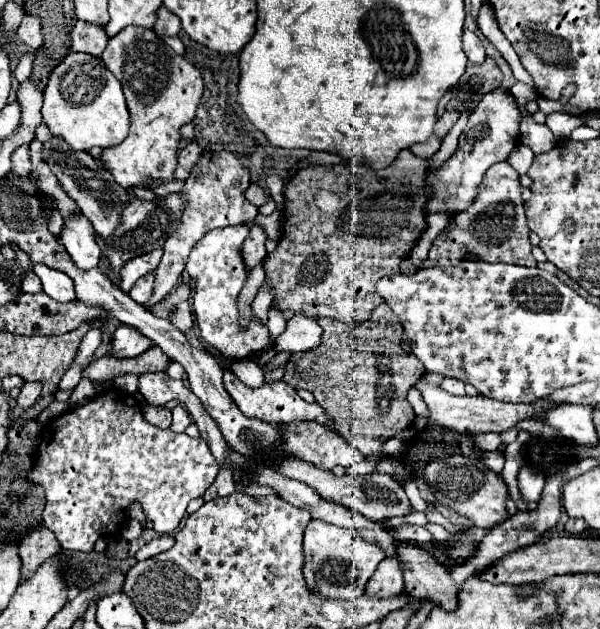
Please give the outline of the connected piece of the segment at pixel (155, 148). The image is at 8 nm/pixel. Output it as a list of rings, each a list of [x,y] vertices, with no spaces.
[[[138,26],[122,28],[118,36],[110,38],[102,62],[122,82],[130,108],[130,132],[118,146],[102,150],[100,160],[104,162],[104,168],[114,176],[118,186],[128,192],[172,180],[178,144],[182,140],[180,128],[194,120],[204,92],[200,70],[190,60],[176,54],[152,30]]]

